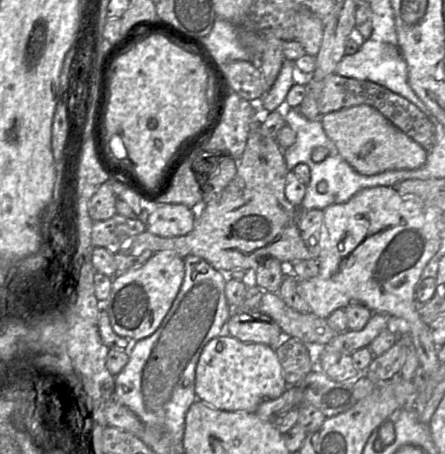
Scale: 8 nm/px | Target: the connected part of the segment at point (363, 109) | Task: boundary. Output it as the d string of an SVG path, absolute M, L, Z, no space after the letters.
M362 104L321 116L328 138L350 166L363 175L375 175L388 170L413 170L422 167L426 150L395 127L375 108Z

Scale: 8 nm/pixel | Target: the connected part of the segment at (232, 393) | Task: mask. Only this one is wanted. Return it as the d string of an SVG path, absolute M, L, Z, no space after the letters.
M226 332L212 338L204 346L196 364L196 398L219 410L255 413L263 401L280 397L287 387L281 364L272 347L262 343L242 342Z

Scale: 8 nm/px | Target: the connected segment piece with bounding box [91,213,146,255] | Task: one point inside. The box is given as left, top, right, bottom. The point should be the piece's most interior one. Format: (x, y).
(112, 234)

